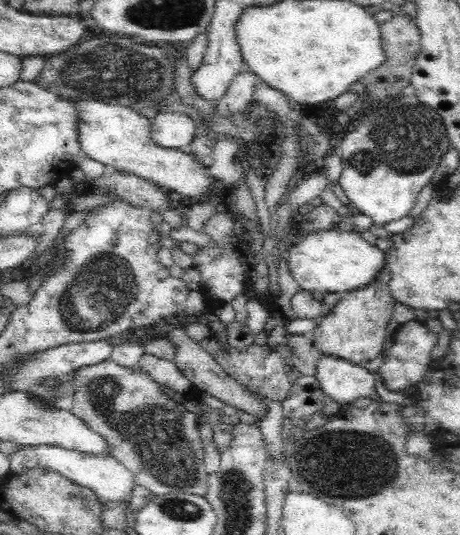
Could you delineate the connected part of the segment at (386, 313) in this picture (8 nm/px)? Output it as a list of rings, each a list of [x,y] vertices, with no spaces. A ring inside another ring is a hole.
[[[389,263],[382,266],[381,271],[375,275],[375,279],[361,287],[351,289],[340,295],[340,300],[332,310],[317,320],[314,329],[314,342],[320,353],[328,353],[335,357],[343,357],[349,361],[364,367],[370,360],[379,357],[384,351],[387,325],[392,319],[396,299],[389,289],[390,271]]]

